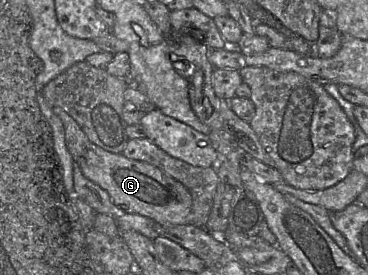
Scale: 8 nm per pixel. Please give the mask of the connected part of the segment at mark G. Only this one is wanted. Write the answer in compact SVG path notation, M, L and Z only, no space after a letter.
M60 107L52 110L63 123L65 143L73 160L87 179L109 194L118 213L138 214L162 225L189 224L193 201L191 193L181 182L147 162L129 159L93 144L68 113Z

